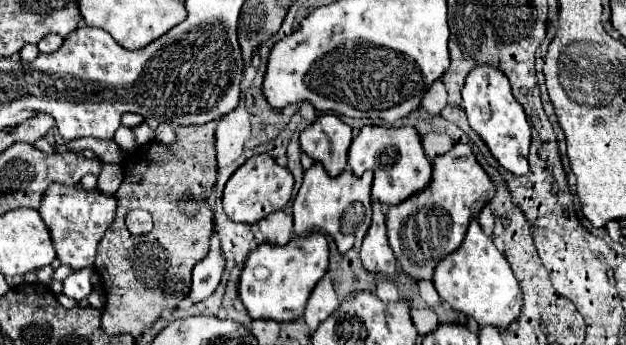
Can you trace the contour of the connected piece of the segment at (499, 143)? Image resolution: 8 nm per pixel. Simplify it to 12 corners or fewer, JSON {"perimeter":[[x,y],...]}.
{"perimeter":[[480,65],[462,89],[470,127],[514,175],[530,125],[510,81]]}

